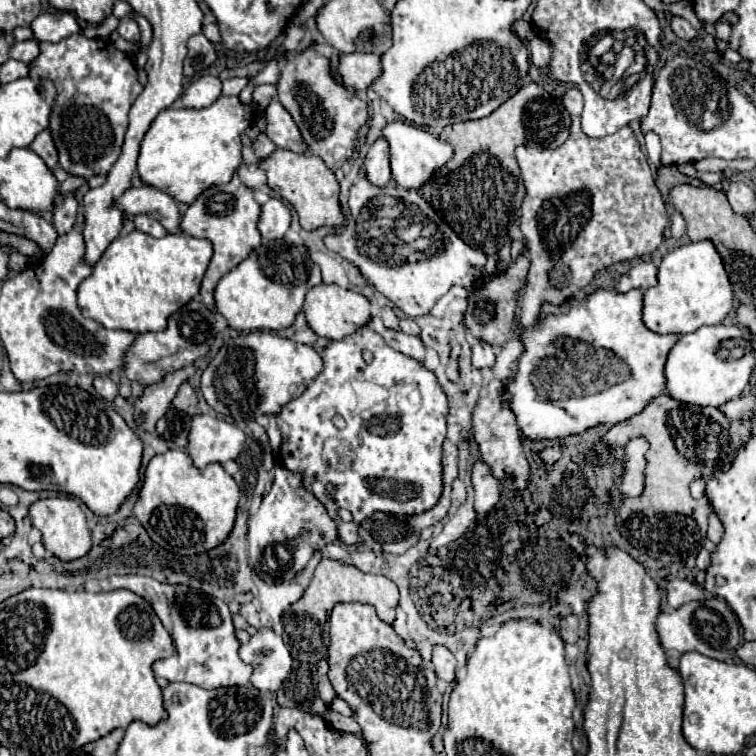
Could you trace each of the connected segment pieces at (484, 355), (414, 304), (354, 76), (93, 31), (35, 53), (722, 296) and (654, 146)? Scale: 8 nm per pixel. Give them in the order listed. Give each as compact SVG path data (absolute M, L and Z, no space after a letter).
M477 341L477 343L473 345L473 367L477 367L477 369L493 367L493 365L495 365L495 359L497 359L495 349L493 349L489 343Z
M357 179L349 191L349 209L351 215L347 219L347 225L335 233L325 237L325 245L339 253L343 259L357 265L363 273L363 277L389 301L393 301L405 315L409 317L421 317L429 315L433 305L455 285L469 289L473 293L475 281L477 281L477 265L475 255L481 255L481 251L467 245L439 215L435 209L425 201L421 191L415 189L401 189L393 181L385 187L375 187L367 179Z
M349 53L343 55L337 67L345 87L367 91L369 85L381 75L381 57L373 53Z
M109 15L99 27L87 27L87 29L83 29L83 33L85 33L89 39L93 39L93 37L107 39L107 37L117 29L117 25L119 25L119 19L113 17L113 15Z
M19 41L13 45L9 55L23 63L31 63L33 59L39 57L39 43L37 41Z
M711 241L687 243L669 251L657 273L659 283L645 293L643 323L655 333L693 333L703 325L721 323L733 309L733 287L721 253Z
M647 131L647 133L645 133L645 141L647 141L647 157L649 157L649 161L651 161L657 169L663 167L663 163L661 163L661 143L659 143L657 133Z

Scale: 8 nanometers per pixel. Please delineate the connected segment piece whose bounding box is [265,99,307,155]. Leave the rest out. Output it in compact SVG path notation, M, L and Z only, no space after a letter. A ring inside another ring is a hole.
M273 99L269 103L265 115L267 115L267 137L279 149L289 149L289 151L299 153L299 155L307 153L307 145L301 137L299 127L295 125L289 111L277 99Z

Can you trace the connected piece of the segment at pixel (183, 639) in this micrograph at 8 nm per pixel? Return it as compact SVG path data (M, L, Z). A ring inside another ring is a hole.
M125 575L125 577L109 577L99 581L103 591L115 589L129 589L141 595L145 601L151 603L157 617L163 621L167 631L173 637L175 655L157 661L153 671L157 677L163 677L171 683L191 683L203 689L217 689L229 685L249 685L249 677L253 667L239 657L239 639L235 637L235 627L231 621L231 613L221 599L209 597L185 585L167 585L159 583L151 577L143 575Z

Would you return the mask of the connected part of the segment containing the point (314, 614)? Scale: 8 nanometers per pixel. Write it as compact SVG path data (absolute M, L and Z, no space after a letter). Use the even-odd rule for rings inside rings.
M321 559L321 563L315 569L315 577L311 585L307 587L305 595L293 603L283 613L283 635L287 639L287 647L291 651L293 659L317 665L319 661L327 659L329 653L329 613L337 603L363 603L373 605L377 611L377 617L389 625L395 621L395 609L399 605L399 589L397 585L381 575L369 575L355 567L343 565L333 559Z

